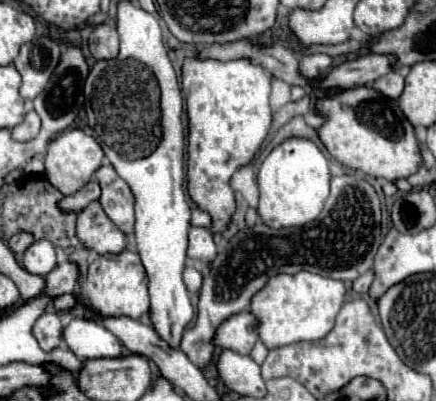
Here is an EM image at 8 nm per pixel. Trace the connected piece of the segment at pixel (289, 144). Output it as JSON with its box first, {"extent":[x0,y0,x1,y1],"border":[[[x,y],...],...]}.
{"extent":[258,138,330,228],"border":[[[288,138],[280,146],[276,146],[260,164],[258,186],[258,214],[266,226],[286,228],[308,224],[318,218],[330,192],[328,160],[314,142],[306,138]]]}

